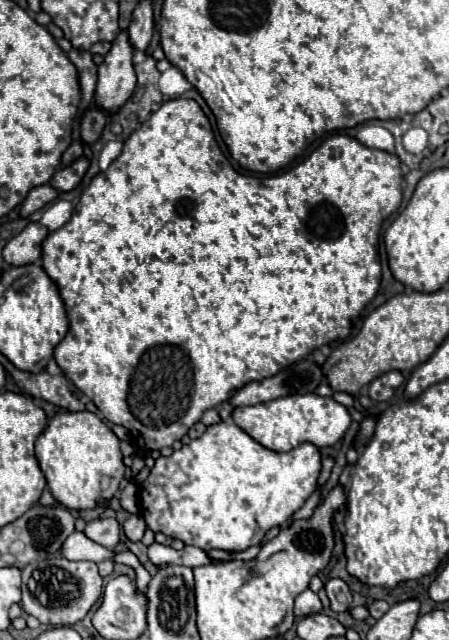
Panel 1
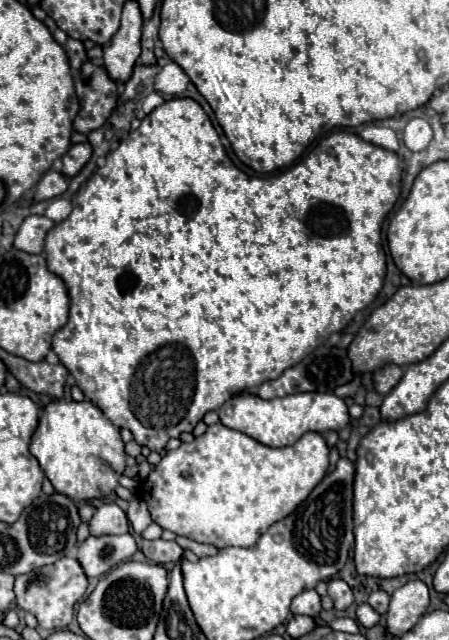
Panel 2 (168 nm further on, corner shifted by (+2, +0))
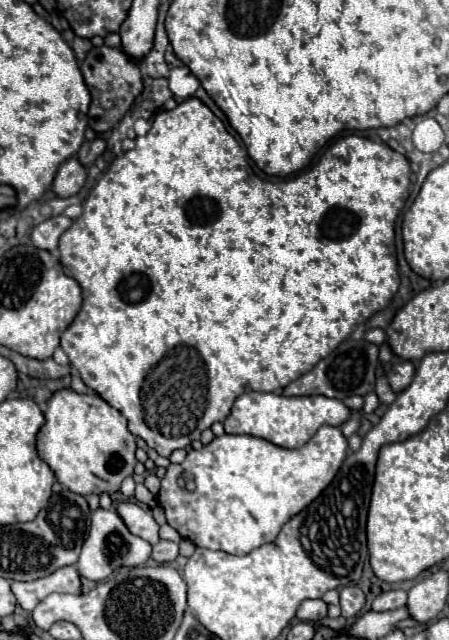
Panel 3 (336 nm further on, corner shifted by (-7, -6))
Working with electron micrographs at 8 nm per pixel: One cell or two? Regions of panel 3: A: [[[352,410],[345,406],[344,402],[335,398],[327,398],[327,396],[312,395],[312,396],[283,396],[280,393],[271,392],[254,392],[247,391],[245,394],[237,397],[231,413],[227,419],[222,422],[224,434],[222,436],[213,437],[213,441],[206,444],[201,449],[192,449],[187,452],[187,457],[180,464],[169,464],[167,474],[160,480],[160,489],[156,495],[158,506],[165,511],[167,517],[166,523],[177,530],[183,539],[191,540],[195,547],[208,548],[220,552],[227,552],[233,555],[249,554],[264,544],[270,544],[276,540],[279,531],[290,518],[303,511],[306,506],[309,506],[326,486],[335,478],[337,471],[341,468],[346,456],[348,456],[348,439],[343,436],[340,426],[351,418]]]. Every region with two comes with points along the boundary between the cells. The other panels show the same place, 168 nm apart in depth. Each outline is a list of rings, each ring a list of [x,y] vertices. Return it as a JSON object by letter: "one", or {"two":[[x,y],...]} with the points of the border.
{"A":{"two":[[339,427],[323,425],[306,442],[296,448],[282,447],[255,435],[224,433]]}}

